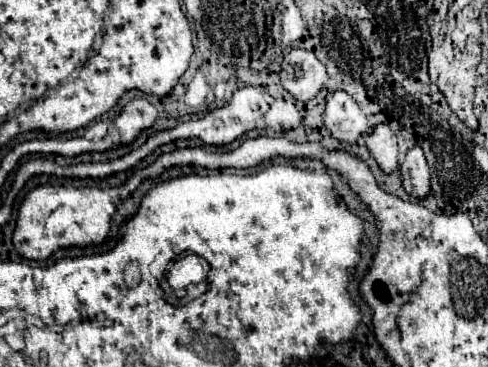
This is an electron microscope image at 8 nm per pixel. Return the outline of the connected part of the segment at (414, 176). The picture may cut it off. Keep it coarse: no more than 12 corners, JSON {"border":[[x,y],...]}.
{"border":[[412,147],[400,165],[408,195],[430,193],[430,169],[420,147]]}

